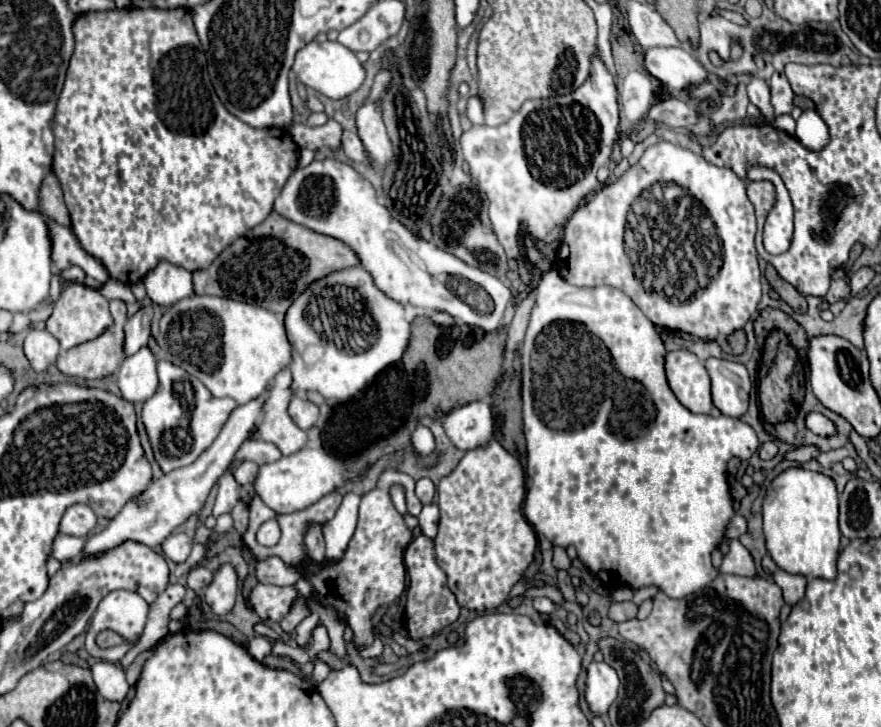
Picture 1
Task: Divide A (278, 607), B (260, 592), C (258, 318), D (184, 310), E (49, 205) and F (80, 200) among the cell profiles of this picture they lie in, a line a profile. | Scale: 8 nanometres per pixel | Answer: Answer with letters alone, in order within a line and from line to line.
A B
C D
E
F

